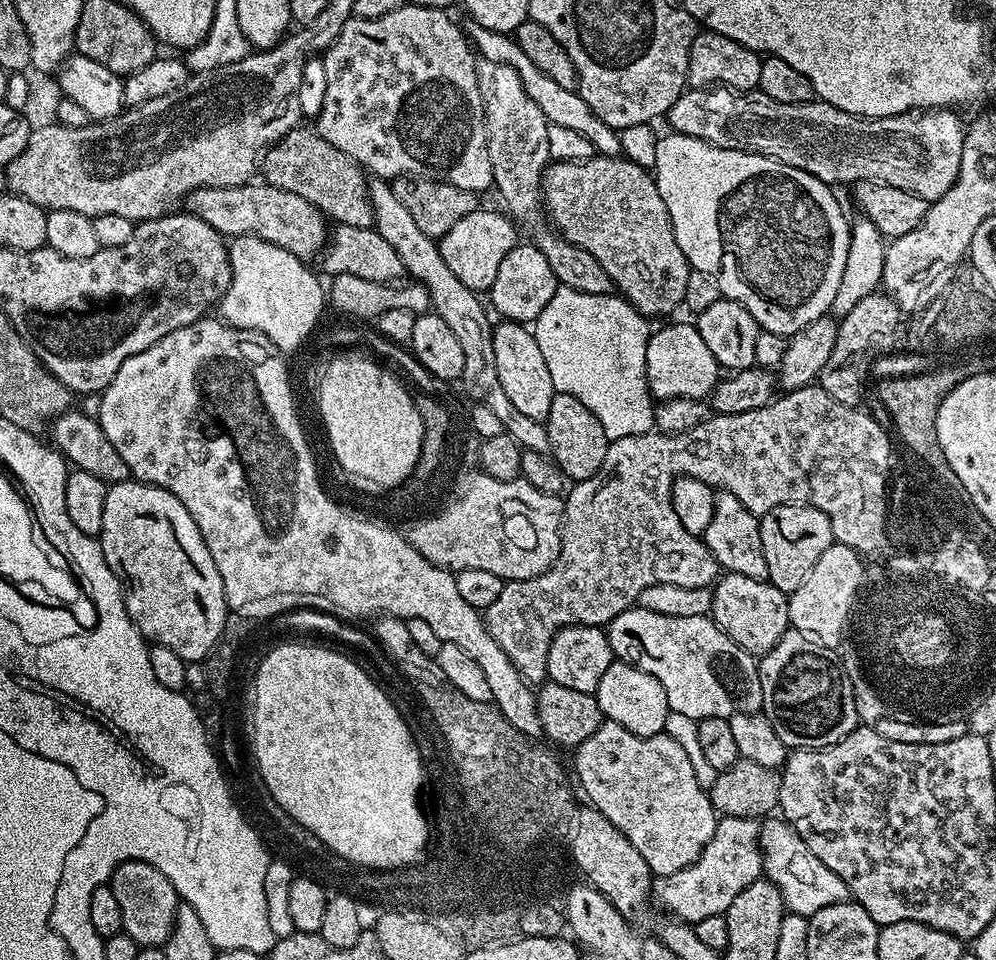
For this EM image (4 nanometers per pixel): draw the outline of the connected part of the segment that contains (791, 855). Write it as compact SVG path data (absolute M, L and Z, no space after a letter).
M768 818L760 826L760 850L764 854L763 875L771 884L778 886L788 912L810 917L824 906L842 903L849 899L846 882L811 852L810 846L802 842L788 821L783 818Z

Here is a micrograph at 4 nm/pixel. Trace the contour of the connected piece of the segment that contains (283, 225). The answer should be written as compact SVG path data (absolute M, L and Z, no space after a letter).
M249 182L225 188L199 188L184 197L182 204L187 215L202 218L206 226L214 226L221 236L235 238L238 236L257 236L274 246L282 246L299 260L312 262L323 253L330 239L330 224L323 212L290 194L290 190L278 190L267 182Z

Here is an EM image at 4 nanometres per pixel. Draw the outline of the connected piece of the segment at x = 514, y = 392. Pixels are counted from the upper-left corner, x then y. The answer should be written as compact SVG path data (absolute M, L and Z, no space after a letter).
M501 319L499 323L492 330L494 366L498 366L498 382L502 382L502 390L506 390L510 402L514 402L514 407L526 414L526 418L547 421L550 402L554 402L556 391L554 382L550 382L550 369L542 359L542 350L538 350L535 331L515 320Z

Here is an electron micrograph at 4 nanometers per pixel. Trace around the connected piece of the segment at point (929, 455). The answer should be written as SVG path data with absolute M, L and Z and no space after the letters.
M936 366L930 372L920 372L917 376L892 376L874 388L874 393L889 411L895 435L900 435L899 443L910 446L917 461L922 458L937 460L943 457L944 451L936 433L938 406L942 406L946 394L950 394L950 390L954 390L954 386L958 386L963 381L964 368L960 368L960 372L942 372Z

